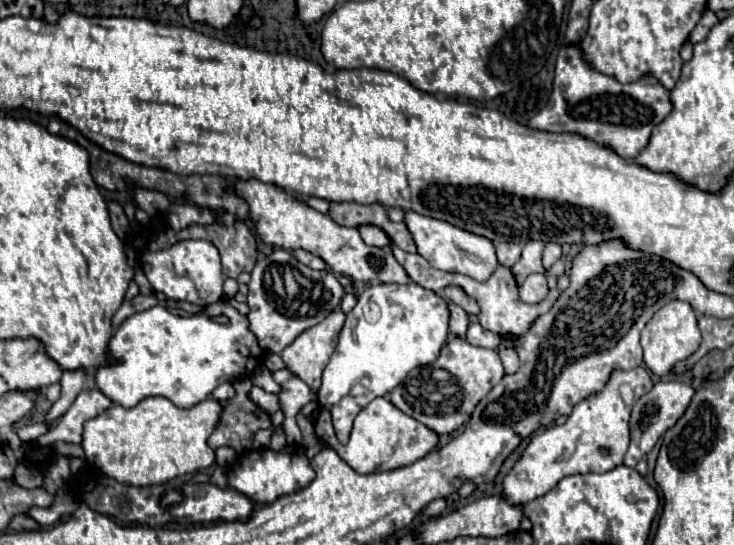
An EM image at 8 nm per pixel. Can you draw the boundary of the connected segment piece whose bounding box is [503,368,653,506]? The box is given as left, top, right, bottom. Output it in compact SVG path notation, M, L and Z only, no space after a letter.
M645 368L613 370L605 388L575 404L565 424L553 426L543 434L533 436L529 446L523 450L521 458L515 462L515 466L503 480L503 498L507 504L523 506L527 502L533 502L535 498L553 490L557 482L569 474L607 472L623 464L623 456L629 446L631 408L625 406L621 400L621 394L619 394L621 384L629 384L635 392L635 398L641 398L653 388L651 374Z

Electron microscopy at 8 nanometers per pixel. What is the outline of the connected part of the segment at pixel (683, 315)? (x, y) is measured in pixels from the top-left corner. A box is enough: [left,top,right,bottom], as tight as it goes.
[641,300,701,376]

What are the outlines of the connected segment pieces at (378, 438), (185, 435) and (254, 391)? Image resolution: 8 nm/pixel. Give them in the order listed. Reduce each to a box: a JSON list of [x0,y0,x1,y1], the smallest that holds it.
[[315,398,439,474],[83,396,223,486],[249,386,281,416]]

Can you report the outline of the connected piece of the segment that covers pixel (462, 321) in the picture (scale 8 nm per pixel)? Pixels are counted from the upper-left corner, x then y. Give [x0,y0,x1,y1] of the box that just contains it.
[449,302,469,338]

